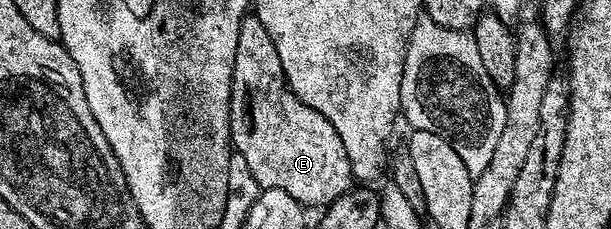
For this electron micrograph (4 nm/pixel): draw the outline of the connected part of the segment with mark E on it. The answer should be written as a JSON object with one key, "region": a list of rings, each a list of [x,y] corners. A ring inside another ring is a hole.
{"region":[[[256,17],[243,18],[242,28],[238,34],[238,44],[234,52],[234,76],[230,82],[230,141],[233,150],[237,154],[244,157],[244,161],[248,161],[248,169],[252,169],[252,177],[257,181],[259,188],[262,189],[284,189],[284,193],[288,193],[292,197],[296,197],[296,201],[301,203],[303,208],[318,207],[325,208],[332,201],[336,201],[344,192],[351,190],[352,172],[350,169],[350,158],[344,149],[344,141],[340,141],[340,133],[336,133],[334,126],[320,113],[316,113],[308,105],[304,105],[294,96],[290,90],[284,69],[280,65],[280,53],[276,53],[276,45],[272,41],[272,37],[268,37],[268,33],[264,29],[264,25]]]}

